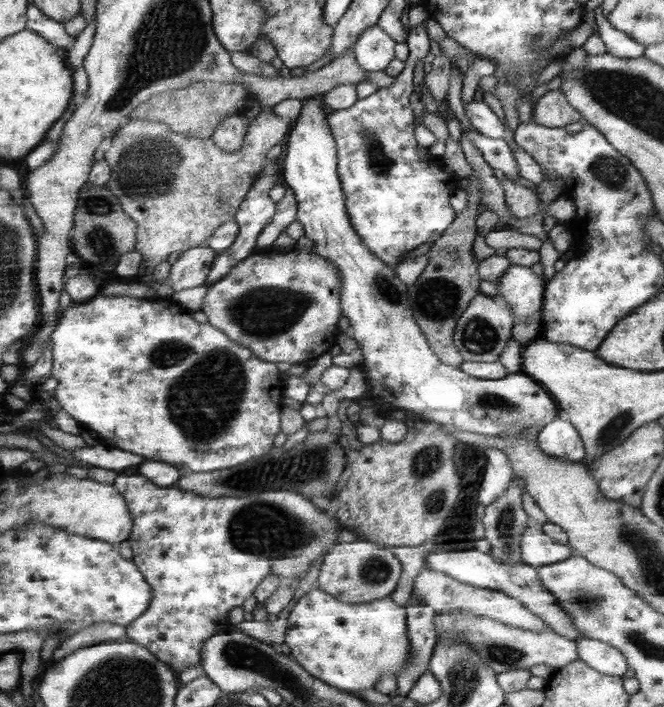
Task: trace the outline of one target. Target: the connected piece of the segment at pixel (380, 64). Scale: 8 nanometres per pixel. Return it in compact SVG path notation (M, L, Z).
M375 24L360 35L360 40L356 42L352 51L364 70L376 72L384 71L395 58L395 46L396 42Z

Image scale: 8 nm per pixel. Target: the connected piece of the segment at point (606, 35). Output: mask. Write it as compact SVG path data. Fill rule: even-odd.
M602 5L596 7L593 11L598 34L604 42L608 54L616 58L638 58L644 54L645 47L642 44L638 44L638 42L629 38L628 34L623 34L613 28L611 22L604 15Z

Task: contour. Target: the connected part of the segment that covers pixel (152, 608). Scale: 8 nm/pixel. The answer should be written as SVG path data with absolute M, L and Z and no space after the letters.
M118 475L114 481L114 485L124 495L125 501L129 505L129 510L133 518L133 532L128 537L133 552L132 562L136 563L138 570L145 575L146 582L153 587L153 597L149 602L149 608L137 618L136 621L125 626L127 637L132 642L137 642L142 646L147 646L148 650L152 651L161 662L166 662L172 670L177 670L181 673L190 667L201 669L200 651L204 642L220 634L220 632L228 632L228 614L234 608L240 608L250 596L258 589L258 586L270 574L279 576L283 582L288 583L295 576L301 576L308 572L312 562L316 558L321 558L325 550L332 549L340 536L340 532L346 529L341 522L336 520L335 515L324 514L322 508L319 507L316 501L304 496L301 492L292 490L264 490L262 492L250 492L246 496L233 497L202 497L195 495L192 491L183 491L176 487L160 487L157 484L150 482L150 479L138 475Z

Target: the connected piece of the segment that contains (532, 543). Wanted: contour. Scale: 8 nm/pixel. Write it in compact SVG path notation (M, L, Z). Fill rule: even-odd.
M528 528L521 540L523 562L534 568L556 564L573 556L570 546L557 543L542 530Z

